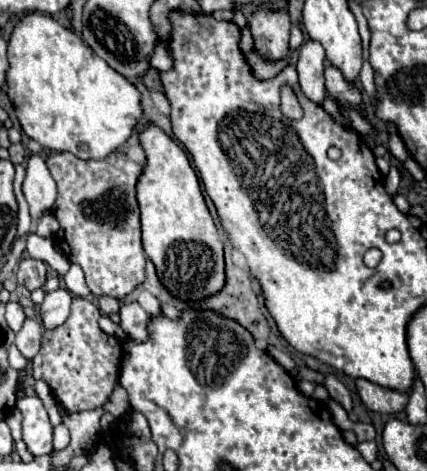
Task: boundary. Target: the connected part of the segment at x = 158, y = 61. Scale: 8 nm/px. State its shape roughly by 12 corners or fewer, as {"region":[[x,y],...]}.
{"region":[[168,41],[154,49],[150,65],[158,71],[172,69]]}

